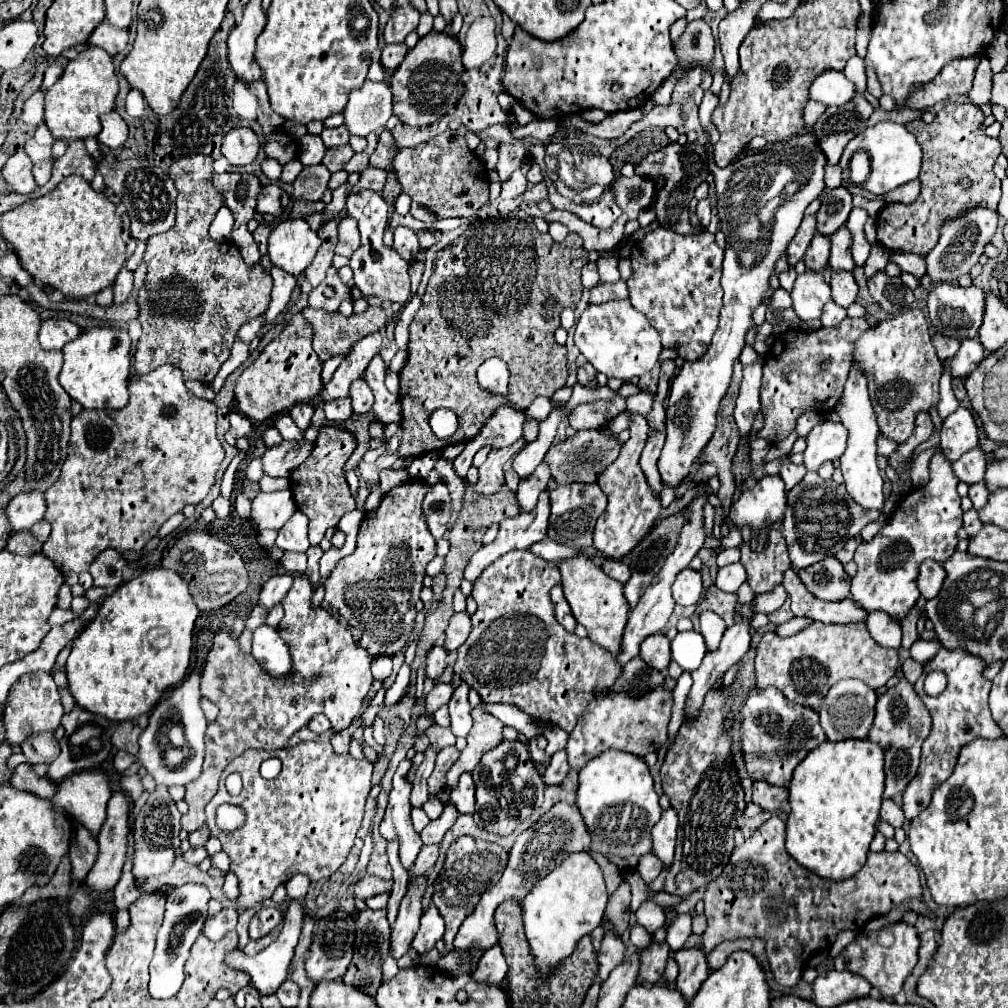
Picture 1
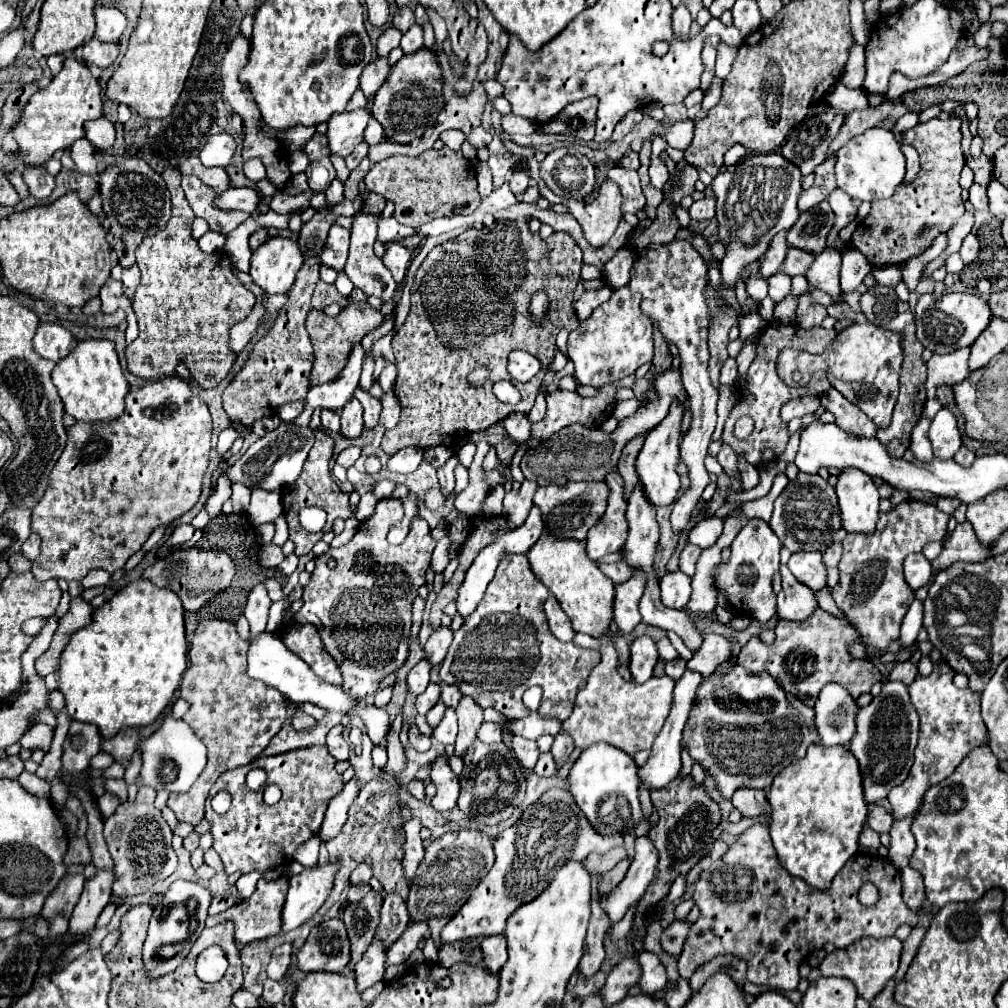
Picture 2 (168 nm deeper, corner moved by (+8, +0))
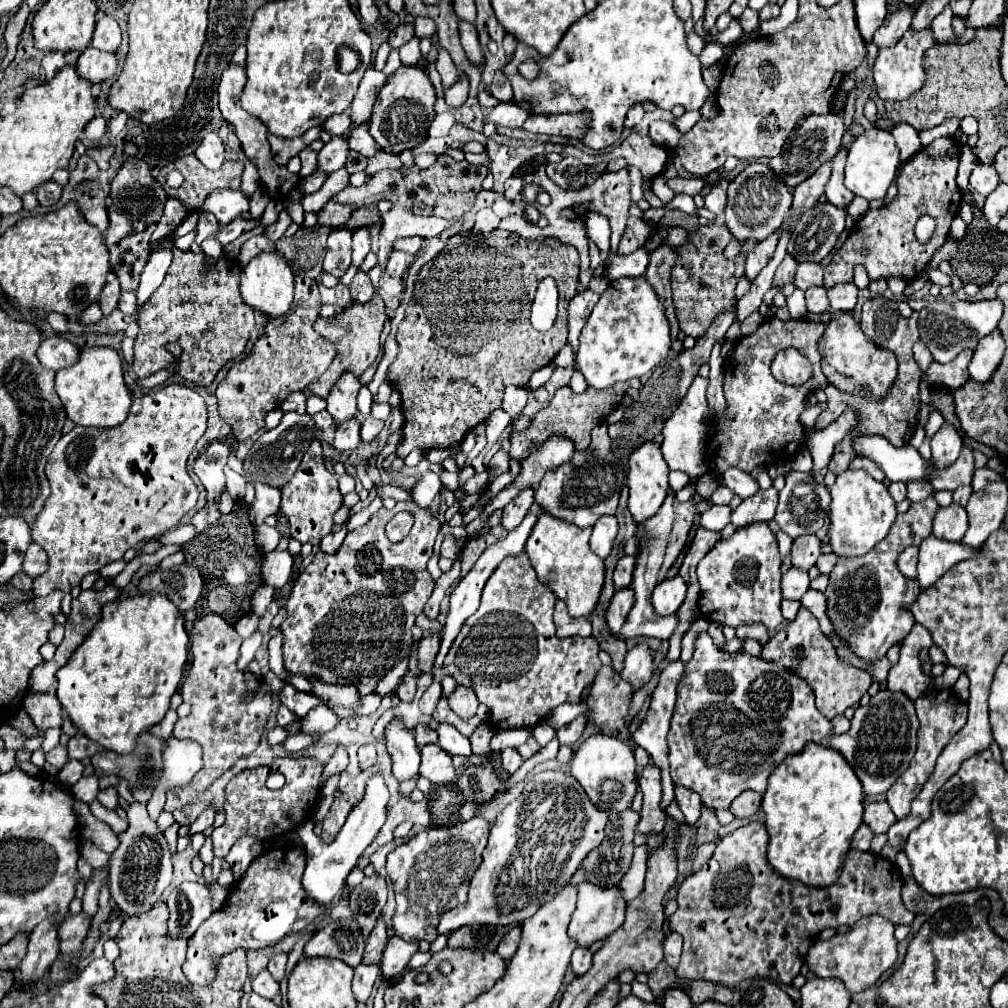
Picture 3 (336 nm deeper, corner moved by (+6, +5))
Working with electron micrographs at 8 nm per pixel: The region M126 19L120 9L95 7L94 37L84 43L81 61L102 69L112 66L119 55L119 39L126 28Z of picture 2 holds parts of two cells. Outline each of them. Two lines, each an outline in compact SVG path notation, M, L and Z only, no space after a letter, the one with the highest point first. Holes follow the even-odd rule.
M98 6L95 7L94 37L100 42L119 43L124 32L127 20L120 9Z
M93 37L89 42L84 43L82 48L82 59L84 64L98 66L106 69L112 66L119 55L119 43L100 42Z

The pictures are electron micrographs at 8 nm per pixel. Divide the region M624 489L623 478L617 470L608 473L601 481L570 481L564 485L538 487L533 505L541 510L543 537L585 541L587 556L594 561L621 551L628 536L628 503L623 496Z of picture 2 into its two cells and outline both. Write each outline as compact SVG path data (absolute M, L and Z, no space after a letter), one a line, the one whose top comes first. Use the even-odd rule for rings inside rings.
M615 470L608 473L605 479L609 486L609 497L606 511L590 530L588 530L585 546L587 556L597 561L600 558L623 549L628 536L626 519L627 501L624 499L624 481Z
M570 481L564 485L547 484L537 488L533 505L541 510L543 537L585 541L587 533L602 518L608 505L609 486L601 481Z

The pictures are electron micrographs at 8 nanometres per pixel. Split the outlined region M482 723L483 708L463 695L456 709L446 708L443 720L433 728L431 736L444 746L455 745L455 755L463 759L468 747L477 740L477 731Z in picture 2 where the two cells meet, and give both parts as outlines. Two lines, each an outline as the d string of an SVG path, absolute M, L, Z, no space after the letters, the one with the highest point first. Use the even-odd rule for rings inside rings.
M463 695L455 711L459 727L455 740L455 755L463 759L468 747L477 740L477 731L483 723L483 708L469 696Z
M447 707L443 720L433 730L431 736L439 743L444 744L444 746L448 744L455 745L457 732L459 731L455 709Z

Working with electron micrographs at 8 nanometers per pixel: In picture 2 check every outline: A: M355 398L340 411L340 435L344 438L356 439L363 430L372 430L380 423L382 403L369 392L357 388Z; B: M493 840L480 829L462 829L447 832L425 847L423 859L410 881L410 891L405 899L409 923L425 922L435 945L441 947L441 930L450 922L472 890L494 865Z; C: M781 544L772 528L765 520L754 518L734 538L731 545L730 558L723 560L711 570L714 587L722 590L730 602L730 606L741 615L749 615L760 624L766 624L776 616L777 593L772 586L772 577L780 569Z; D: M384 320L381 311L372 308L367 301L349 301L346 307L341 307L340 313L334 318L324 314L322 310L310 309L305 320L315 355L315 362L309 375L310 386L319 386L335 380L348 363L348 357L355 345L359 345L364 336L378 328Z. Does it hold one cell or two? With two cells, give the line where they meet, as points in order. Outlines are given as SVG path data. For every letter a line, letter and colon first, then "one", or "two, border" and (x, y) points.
A: two, border (355, 397), (362, 406), (362, 424), (365, 428)
B: one
C: one
D: one

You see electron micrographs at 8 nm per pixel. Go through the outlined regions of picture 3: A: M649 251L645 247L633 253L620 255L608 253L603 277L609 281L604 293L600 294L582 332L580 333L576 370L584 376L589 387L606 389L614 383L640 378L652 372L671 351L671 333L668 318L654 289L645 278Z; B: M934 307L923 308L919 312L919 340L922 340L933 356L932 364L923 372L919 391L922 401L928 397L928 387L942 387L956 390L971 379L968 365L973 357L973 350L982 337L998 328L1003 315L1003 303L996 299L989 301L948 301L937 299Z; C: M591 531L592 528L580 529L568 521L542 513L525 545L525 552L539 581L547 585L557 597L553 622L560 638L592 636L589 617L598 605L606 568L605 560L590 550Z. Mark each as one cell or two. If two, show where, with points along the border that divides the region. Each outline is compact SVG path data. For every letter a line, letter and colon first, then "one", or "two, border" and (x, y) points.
A: two, border (644, 276), (621, 276), (609, 282)
B: two, border (972, 350), (965, 348), (947, 362), (943, 363), (933, 360)
C: two, border (557, 599), (559, 598), (565, 603), (568, 612), (573, 617), (588, 618)

